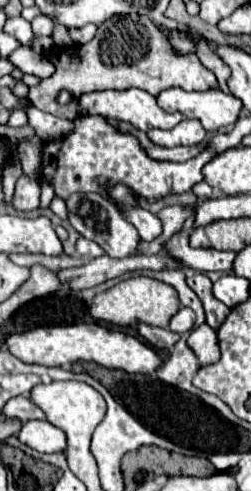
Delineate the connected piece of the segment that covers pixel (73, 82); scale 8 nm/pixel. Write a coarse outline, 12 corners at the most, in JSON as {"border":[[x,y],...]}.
{"border":[[113,16],[95,38],[53,48],[55,74],[27,100],[71,118],[59,94],[211,90],[147,16]]}

